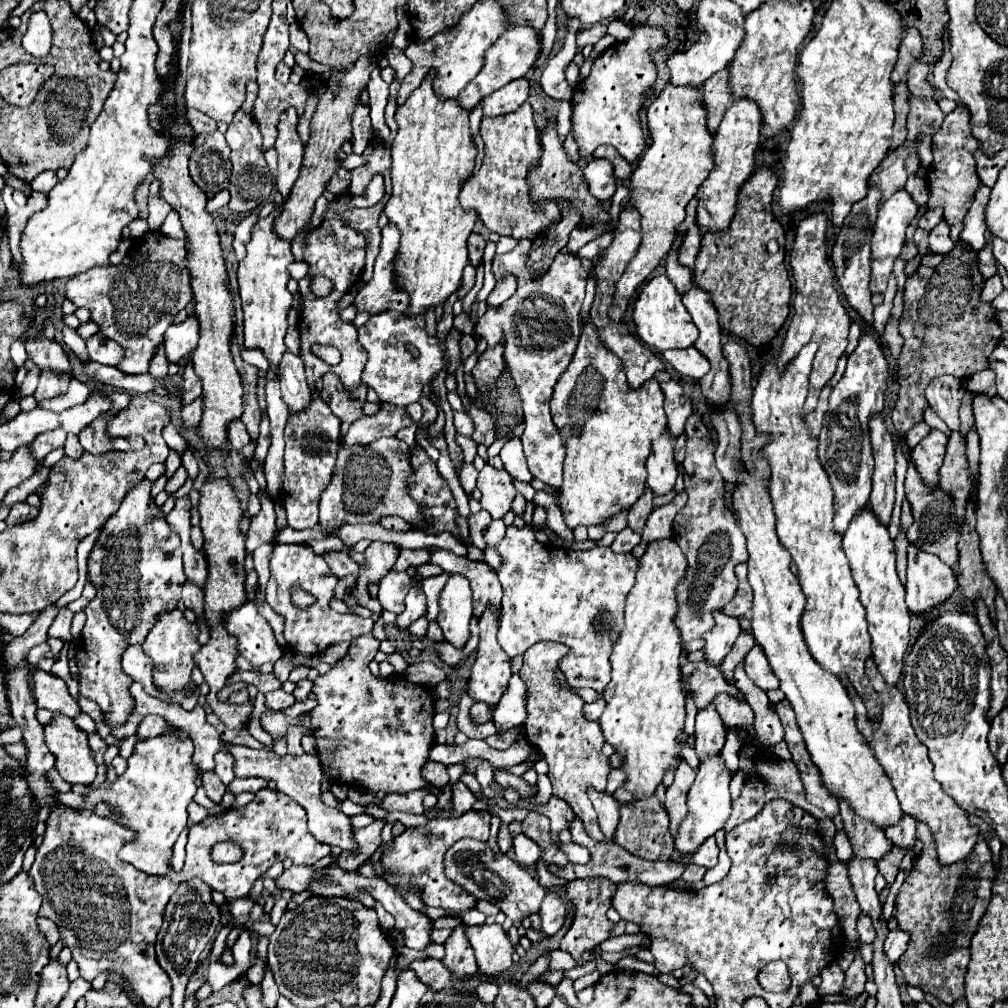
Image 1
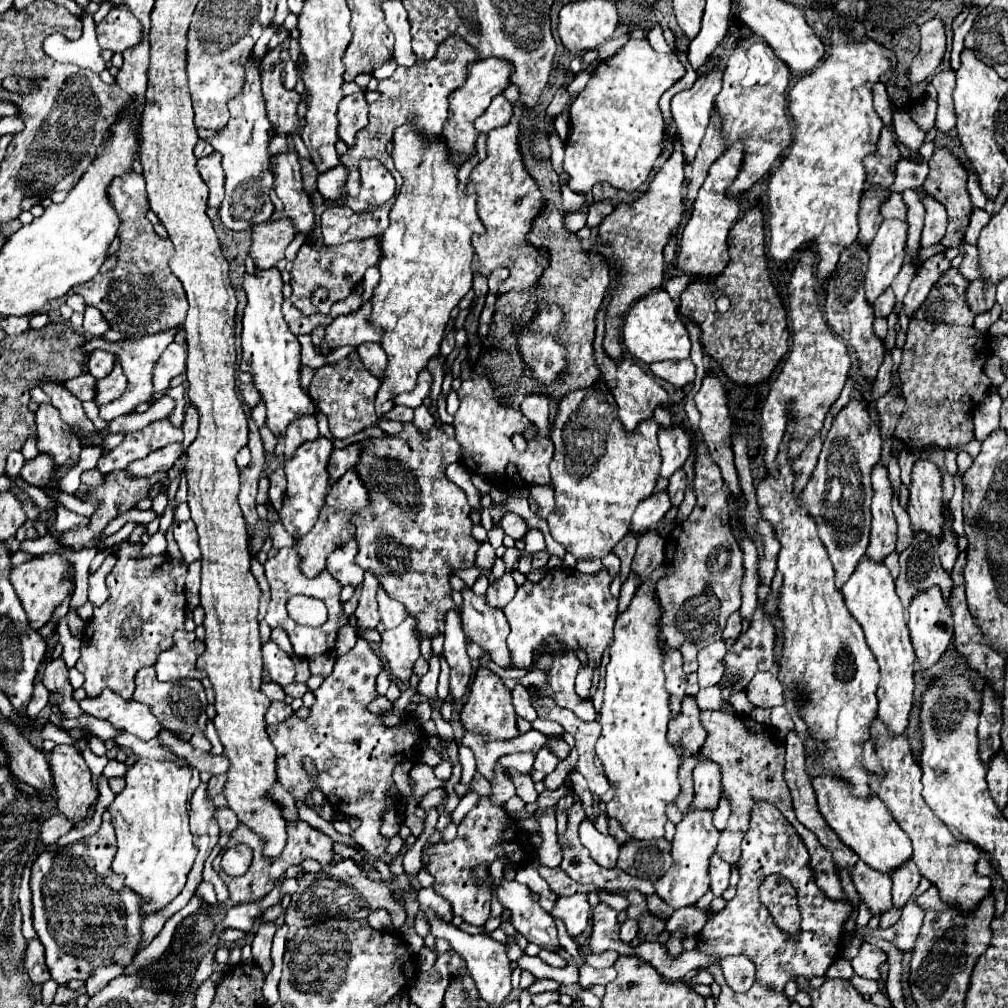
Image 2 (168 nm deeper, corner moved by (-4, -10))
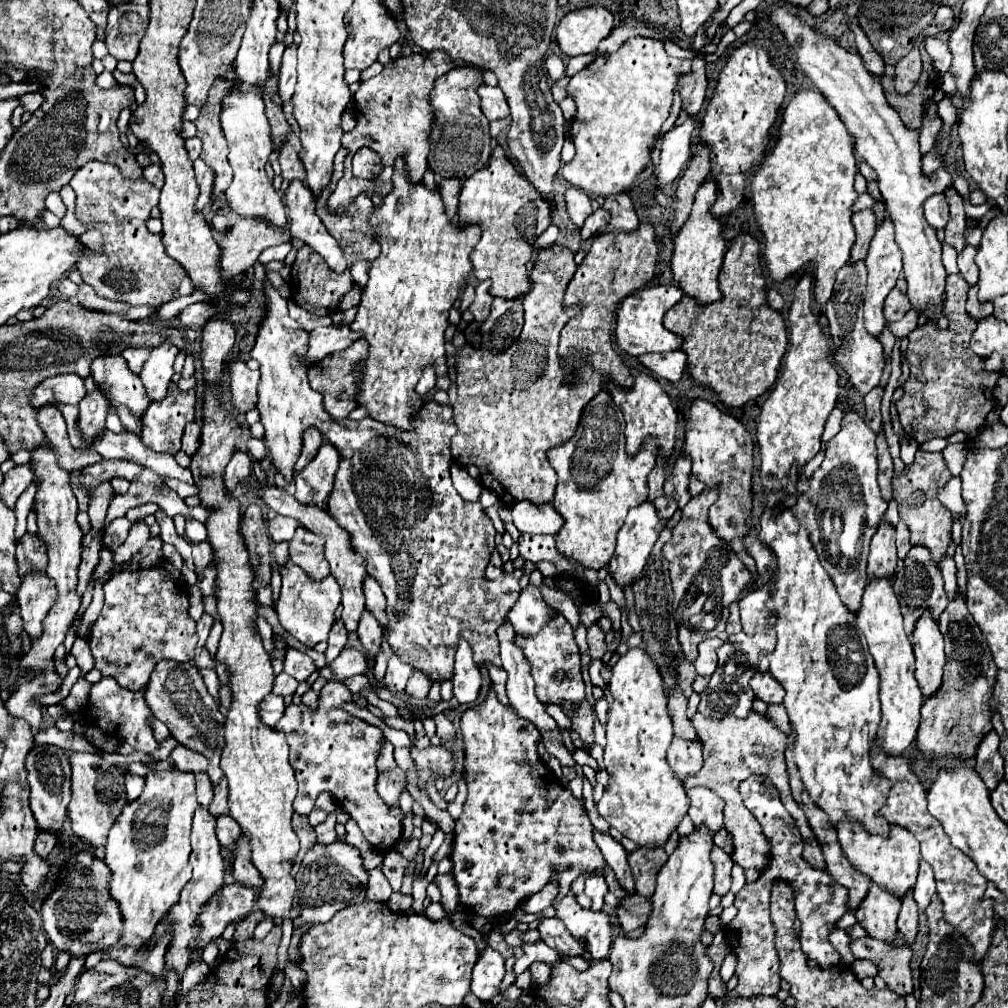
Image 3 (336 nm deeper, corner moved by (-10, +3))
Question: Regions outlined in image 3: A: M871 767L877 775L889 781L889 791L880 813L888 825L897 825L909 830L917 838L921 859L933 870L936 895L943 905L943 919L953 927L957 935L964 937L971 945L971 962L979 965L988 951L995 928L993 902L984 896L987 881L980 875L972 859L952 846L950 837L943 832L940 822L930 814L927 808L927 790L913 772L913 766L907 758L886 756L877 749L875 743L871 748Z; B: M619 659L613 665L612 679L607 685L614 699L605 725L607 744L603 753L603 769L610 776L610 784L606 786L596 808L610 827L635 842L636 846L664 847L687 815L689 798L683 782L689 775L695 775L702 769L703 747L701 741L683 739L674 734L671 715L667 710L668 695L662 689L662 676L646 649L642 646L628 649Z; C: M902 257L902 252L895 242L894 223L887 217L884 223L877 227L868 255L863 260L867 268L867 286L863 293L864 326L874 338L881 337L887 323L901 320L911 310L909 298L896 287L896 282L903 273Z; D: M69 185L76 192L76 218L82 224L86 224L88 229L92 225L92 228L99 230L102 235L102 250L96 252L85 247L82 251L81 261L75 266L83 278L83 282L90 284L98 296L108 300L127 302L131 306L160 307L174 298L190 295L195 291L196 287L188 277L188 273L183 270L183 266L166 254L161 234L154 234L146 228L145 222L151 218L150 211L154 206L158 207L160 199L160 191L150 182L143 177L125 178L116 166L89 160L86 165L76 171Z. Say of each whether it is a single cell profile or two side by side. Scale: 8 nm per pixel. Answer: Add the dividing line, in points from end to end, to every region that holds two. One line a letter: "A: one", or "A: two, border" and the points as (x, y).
A: one
B: two, border (674, 734), (666, 750), (666, 760), (669, 769), (682, 783)
C: two, border (895, 287), (887, 294), (883, 303), (882, 312), (887, 322)
D: one

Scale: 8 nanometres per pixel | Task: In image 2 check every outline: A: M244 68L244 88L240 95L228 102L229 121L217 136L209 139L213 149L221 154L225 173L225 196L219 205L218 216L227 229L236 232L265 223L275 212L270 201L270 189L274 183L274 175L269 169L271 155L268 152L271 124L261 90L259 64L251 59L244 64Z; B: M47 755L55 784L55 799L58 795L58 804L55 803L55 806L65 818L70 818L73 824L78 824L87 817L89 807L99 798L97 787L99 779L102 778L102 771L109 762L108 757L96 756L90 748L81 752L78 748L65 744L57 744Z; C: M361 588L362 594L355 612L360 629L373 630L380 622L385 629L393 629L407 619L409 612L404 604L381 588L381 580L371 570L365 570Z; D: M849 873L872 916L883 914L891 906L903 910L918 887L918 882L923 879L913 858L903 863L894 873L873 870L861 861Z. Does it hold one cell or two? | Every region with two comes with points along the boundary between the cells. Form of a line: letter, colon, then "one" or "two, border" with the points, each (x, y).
A: one
B: two, border (82, 752), (81, 755), (90, 771), (90, 779), (96, 788)
C: two, border (381, 588), (376, 593), (379, 619), (381, 621)
D: two, border (892, 873), (891, 902), (893, 905)

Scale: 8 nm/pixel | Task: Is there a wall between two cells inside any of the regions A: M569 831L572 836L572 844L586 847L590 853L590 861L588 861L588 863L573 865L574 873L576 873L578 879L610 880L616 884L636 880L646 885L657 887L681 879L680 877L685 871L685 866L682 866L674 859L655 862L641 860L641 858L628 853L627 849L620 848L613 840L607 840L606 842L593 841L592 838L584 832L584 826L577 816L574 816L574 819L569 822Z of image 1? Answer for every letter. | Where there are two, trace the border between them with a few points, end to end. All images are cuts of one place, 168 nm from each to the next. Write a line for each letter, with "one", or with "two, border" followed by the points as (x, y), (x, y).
A: one

